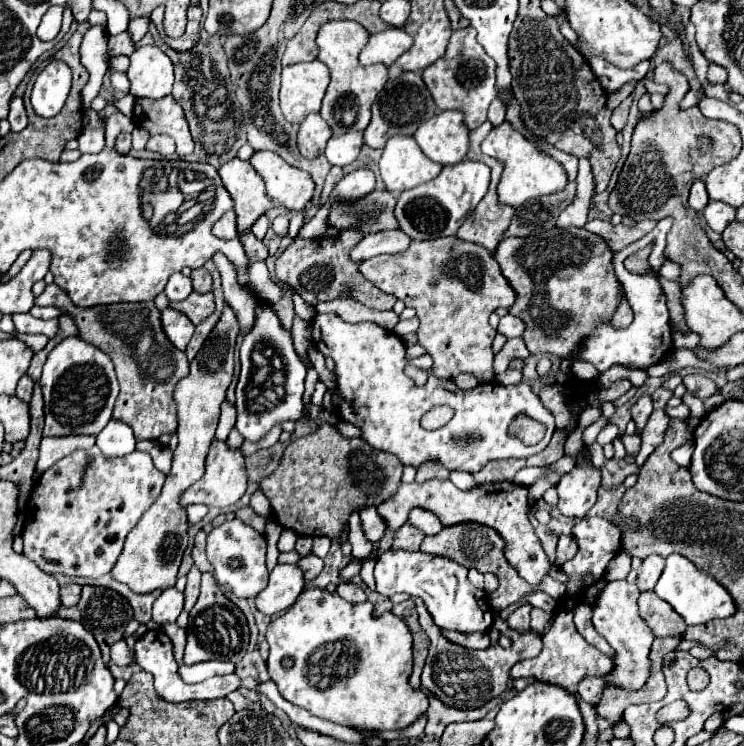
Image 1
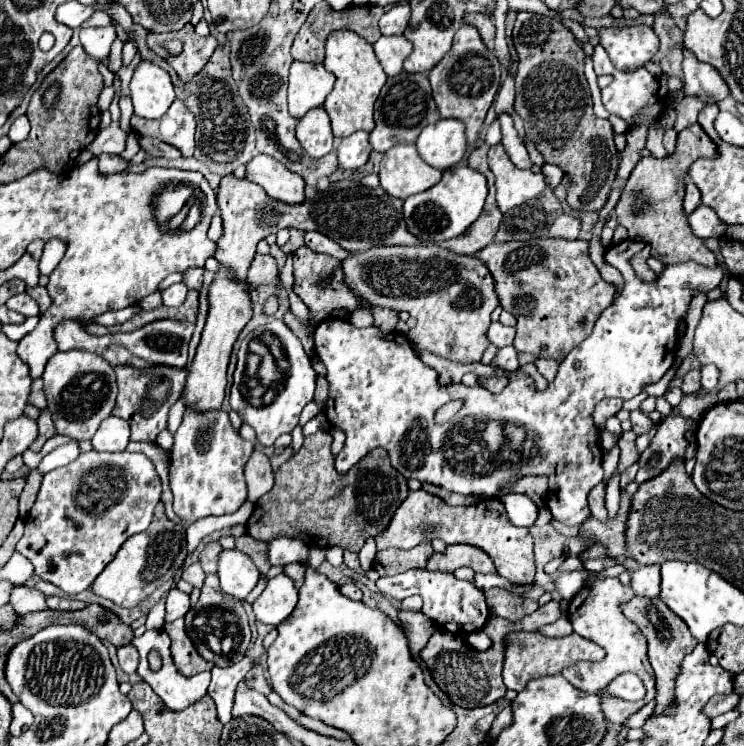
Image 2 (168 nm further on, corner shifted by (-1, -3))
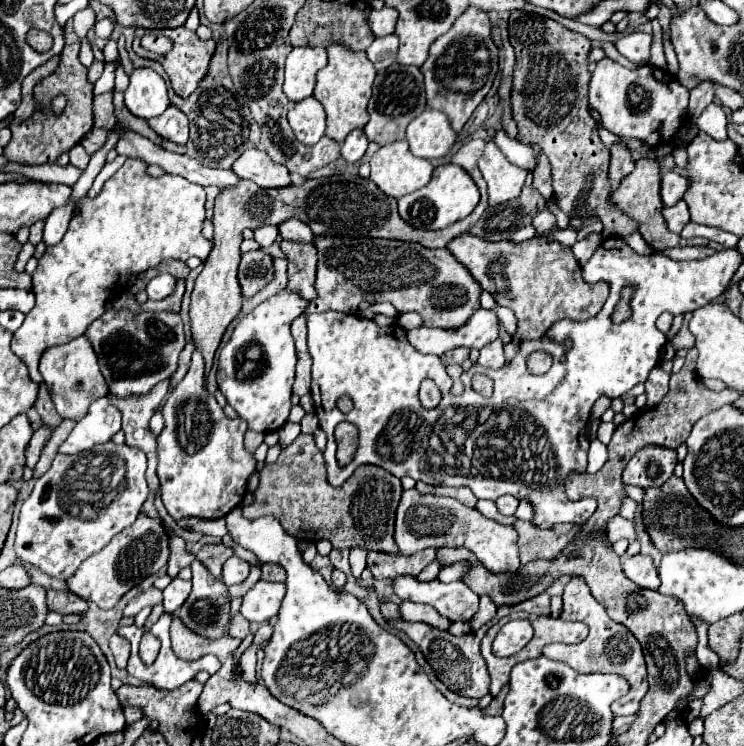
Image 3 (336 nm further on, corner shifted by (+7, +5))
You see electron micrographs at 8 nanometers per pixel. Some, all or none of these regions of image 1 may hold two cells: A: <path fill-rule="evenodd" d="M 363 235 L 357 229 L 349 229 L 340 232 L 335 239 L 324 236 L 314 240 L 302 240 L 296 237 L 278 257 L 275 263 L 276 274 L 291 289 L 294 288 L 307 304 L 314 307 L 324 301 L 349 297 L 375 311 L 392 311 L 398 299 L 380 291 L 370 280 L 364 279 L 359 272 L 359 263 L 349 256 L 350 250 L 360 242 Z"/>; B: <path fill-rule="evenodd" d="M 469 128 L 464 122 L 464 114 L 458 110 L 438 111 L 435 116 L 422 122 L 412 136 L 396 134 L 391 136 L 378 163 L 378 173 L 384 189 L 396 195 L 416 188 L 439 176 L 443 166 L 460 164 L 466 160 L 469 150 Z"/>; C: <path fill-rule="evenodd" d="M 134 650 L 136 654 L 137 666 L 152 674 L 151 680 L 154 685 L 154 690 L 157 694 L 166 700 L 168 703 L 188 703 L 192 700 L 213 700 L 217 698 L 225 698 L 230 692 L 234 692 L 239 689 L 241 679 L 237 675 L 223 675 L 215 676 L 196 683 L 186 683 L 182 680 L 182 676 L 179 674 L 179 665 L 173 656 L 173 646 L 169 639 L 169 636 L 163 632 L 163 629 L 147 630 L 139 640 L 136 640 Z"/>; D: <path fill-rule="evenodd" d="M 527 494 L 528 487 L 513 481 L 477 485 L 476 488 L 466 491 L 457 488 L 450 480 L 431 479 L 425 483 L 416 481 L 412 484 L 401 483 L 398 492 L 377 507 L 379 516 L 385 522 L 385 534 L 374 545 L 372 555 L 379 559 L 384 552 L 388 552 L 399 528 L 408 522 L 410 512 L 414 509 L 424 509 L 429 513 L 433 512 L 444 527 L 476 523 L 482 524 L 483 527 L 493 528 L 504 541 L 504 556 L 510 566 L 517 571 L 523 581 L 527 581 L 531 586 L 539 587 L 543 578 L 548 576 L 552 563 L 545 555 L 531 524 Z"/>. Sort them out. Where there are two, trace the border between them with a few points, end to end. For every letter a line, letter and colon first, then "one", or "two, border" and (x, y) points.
A: one
B: two, border (412, 135), (425, 155), (443, 165)
C: one
D: one

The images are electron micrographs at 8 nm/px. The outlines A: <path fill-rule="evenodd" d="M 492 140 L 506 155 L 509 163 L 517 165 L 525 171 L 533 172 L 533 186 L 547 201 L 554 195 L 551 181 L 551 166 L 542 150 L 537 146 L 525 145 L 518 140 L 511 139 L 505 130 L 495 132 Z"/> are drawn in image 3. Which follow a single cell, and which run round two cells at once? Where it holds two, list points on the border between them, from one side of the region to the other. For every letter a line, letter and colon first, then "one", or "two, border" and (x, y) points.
A: two, border (533, 146), (536, 154), (536, 166), (533, 171)

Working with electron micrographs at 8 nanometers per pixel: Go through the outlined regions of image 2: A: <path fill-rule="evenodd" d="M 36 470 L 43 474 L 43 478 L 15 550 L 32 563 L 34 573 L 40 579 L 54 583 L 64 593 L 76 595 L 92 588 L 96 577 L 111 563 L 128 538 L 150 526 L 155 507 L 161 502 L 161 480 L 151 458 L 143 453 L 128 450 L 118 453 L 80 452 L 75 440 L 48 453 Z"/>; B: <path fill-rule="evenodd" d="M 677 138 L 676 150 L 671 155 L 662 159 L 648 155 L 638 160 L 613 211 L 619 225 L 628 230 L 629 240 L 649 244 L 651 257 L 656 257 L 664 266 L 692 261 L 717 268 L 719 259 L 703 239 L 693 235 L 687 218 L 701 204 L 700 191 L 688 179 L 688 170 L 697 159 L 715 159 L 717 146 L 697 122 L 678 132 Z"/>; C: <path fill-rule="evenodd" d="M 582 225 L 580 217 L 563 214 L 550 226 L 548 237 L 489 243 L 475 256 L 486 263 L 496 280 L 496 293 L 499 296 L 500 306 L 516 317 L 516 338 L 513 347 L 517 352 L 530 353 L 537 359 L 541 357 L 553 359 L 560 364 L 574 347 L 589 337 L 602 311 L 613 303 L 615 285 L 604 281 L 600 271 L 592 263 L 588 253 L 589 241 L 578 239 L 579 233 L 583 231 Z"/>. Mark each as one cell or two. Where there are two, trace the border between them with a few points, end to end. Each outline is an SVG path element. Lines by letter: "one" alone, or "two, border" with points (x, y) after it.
A: two, border (80, 452), (68, 463), (43, 474)
B: two, border (687, 178), (684, 182), (682, 203), (683, 212), (686, 216)
C: two, border (548, 237), (563, 238), (577, 239)

